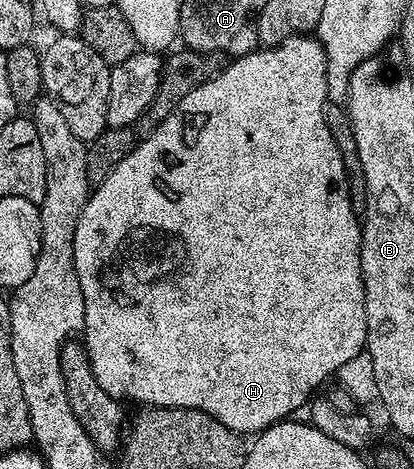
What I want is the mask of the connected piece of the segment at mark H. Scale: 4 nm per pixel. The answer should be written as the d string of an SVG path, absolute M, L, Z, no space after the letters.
M307 33L307 34L305 34L305 35L298 35L298 41L287 41L287 40L286 40L286 39L285 39L285 41L283 41L283 43L282 43L282 44L283 44L283 45L284 45L284 46L285 46L285 47L286 47L286 69L282 69L282 73L274 73L274 89L256 89L256 91L252 91L252 101L184 101L184 100L183 100L183 99L182 99L182 100L181 100L181 101L180 101L180 102L178 102L178 104L177 104L177 105L176 105L176 109L175 109L175 110L174 110L174 111L173 111L173 113L172 113L172 114L171 114L171 115L169 115L169 116L168 116L168 117L167 117L167 119L166 119L166 120L165 120L165 121L163 121L163 122L162 122L162 123L161 123L161 125L160 125L160 126L159 126L159 127L157 127L157 128L156 128L156 130L154 130L154 132L152 132L152 134L150 134L150 135L149 135L149 136L148 136L148 137L147 137L147 138L146 138L146 140L145 140L145 141L144 141L144 142L142 142L142 143L136 143L136 144L134 144L134 147L133 147L133 149L131 149L131 150L130 150L130 151L129 151L129 152L128 152L128 153L127 153L127 154L126 154L126 155L125 155L125 157L123 157L123 158L122 158L122 159L121 159L121 160L120 160L120 161L119 161L119 162L118 162L118 164L117 164L117 165L116 165L116 166L115 166L115 167L114 167L114 168L113 168L113 169L112 169L112 170L110 170L110 172L109 172L109 173L108 173L108 177L104 177L104 181L103 181L103 182L102 182L102 183L99 183L99 184L97 184L97 186L95 186L95 187L94 187L94 188L93 188L93 190L91 190L91 192L90 192L90 200L89 200L89 201L88 201L88 202L86 202L86 204L85 204L85 205L84 205L84 209L83 209L83 210L82 210L82 212L81 212L81 213L80 213L80 221L76 221L76 241L75 241L75 242L74 242L74 264L75 264L75 265L76 265L76 273L77 273L77 274L78 274L78 276L79 276L79 277L80 277L80 289L81 289L81 290L82 290L82 292L83 292L83 293L84 293L84 336L85 336L85 335L86 335L86 341L85 341L85 340L84 340L84 348L85 348L85 350L86 350L86 356L88 356L88 358L90 358L90 368L91 368L91 369L92 369L92 373L93 373L93 374L94 374L94 376L95 376L95 377L96 377L96 381L100 381L100 389L104 389L104 393L108 393L108 394L110 394L110 395L111 395L111 396L112 396L112 398L114 398L114 399L116 399L116 400L119 400L119 401L127 401L127 400L126 400L126 399L135 399L135 401L136 401L136 402L138 402L138 405L145 405L145 406L148 406L148 407L183 407L183 408L184 408L184 409L200 409L200 410L201 410L201 411L203 411L203 412L204 412L204 413L208 413L208 414L209 414L209 415L211 415L211 416L212 416L212 417L216 417L216 421L220 421L220 425L224 425L224 426L225 426L225 427L227 427L227 428L228 428L228 429L232 429L232 430L233 430L233 431L236 431L236 432L238 432L238 434L239 434L239 435L241 435L241 436L243 436L243 437L254 437L254 436L257 436L257 434L258 434L258 432L259 432L259 431L266 431L266 430L268 430L268 428L270 428L270 426L271 426L271 425L272 425L272 424L273 424L273 423L281 423L281 422L283 422L283 421L286 421L286 420L289 420L289 419L290 419L290 418L291 418L291 416L293 416L293 415L290 415L290 414L292 414L292 413L293 413L293 411L298 411L298 410L300 410L300 409L301 409L301 407L302 407L302 406L303 406L303 407L302 407L302 410L303 410L303 408L305 408L305 407L306 407L306 406L307 406L307 404L309 404L309 403L310 403L310 402L311 402L311 399L312 399L312 396L313 396L313 395L314 395L314 394L315 394L315 392L314 392L314 393L313 393L313 391L314 391L314 390L316 390L316 389L317 389L317 387L318 387L318 386L320 386L320 385L321 385L321 383L322 383L322 382L324 382L324 381L325 381L325 379L326 379L326 378L328 378L328 377L329 377L329 375L330 375L330 378L331 378L331 377L334 377L334 376L337 376L337 374L338 374L338 370L339 370L339 369L340 369L340 365L345 365L345 363L347 363L347 362L348 362L348 361L352 361L352 357L356 357L356 356L357 356L357 355L359 355L359 353L361 353L361 352L362 352L362 350L364 350L364 348L365 348L365 346L366 346L366 298L365 298L365 297L364 297L364 287L363 287L363 286L362 286L362 270L361 270L361 269L360 269L360 249L361 249L361 248L362 248L362 225L361 225L361 222L360 222L360 215L359 215L359 212L357 212L357 211L355 211L355 210L354 210L354 202L353 202L353 201L352 201L352 200L350 200L350 186L349 186L349 185L348 185L348 181L347 181L347 180L346 180L346 170L345 170L345 169L344 169L344 161L340 161L340 149L336 149L336 141L335 141L335 140L334 140L334 138L333 138L333 137L332 137L332 133L331 133L331 132L330 132L330 130L329 130L329 129L328 129L328 125L327 125L327 124L326 124L326 105L327 105L327 102L328 102L328 96L329 96L329 94L330 94L330 90L329 90L329 89L328 89L328 85L327 85L327 84L326 84L326 54L325 54L325 53L324 53L324 49L323 49L323 48L322 48L322 43L321 43L321 42L320 42L320 41L319 41L319 40L318 40L318 39L317 39L317 38L316 38L316 37L315 37L315 36L314 36L314 35L313 35L313 34L310 34L310 33Z

